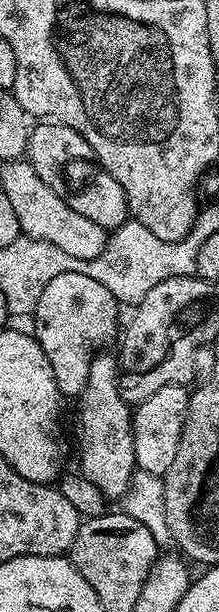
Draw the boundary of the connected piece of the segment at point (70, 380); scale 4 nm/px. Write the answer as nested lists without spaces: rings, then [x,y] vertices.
[[[77,271],[57,275],[57,279],[52,279],[45,291],[41,291],[33,314],[33,336],[41,351],[45,351],[49,367],[53,367],[53,379],[57,379],[57,387],[64,398],[78,398],[89,379],[91,360],[102,350],[99,349],[102,345],[109,344],[114,337],[116,340],[121,329],[119,312],[120,303],[105,283],[97,283],[97,279],[89,279],[89,275]]]

